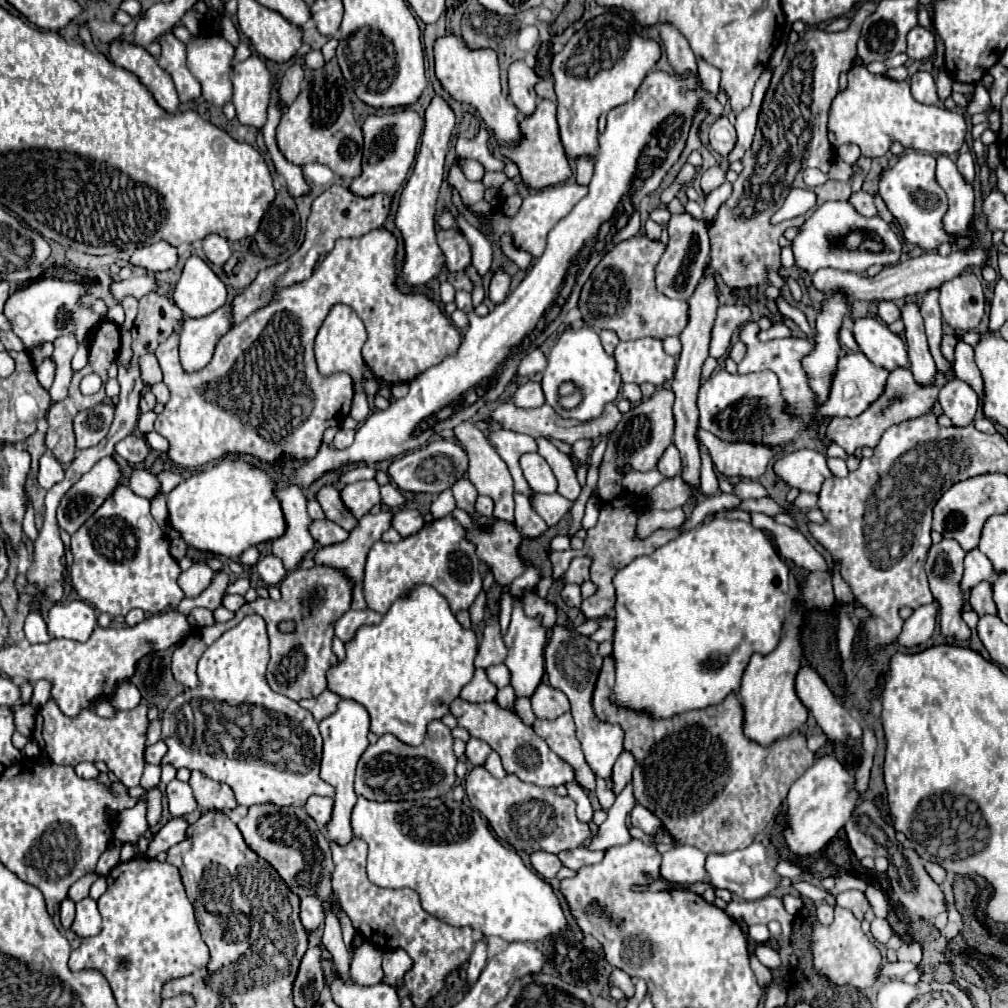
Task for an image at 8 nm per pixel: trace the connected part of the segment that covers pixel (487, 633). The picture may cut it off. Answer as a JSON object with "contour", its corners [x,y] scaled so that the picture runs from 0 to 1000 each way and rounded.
{"contour":[[[486,610],[482,614],[482,622],[480,622],[480,634],[476,638],[476,648],[470,656],[470,660],[474,664],[478,662],[486,662],[486,660],[494,660],[500,658],[502,654],[502,640],[498,636],[498,628],[496,628],[496,618],[494,618],[494,610]]]}

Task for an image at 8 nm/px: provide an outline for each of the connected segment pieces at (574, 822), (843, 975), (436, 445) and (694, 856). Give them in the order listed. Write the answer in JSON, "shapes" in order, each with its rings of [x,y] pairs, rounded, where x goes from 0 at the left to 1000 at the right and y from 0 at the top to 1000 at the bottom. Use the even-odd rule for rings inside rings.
{"shapes":[[[[470,761],[462,769],[462,787],[468,801],[474,803],[486,814],[492,828],[498,834],[506,836],[510,842],[518,842],[522,846],[530,844],[556,846],[571,842],[587,830],[583,816],[573,814],[569,805],[571,799],[565,791],[556,791],[552,789],[550,783],[520,777],[510,769],[492,773],[480,761]],[[550,809],[552,809],[552,820],[550,820]]],[[[829,900],[825,918],[810,918],[806,924],[807,956],[813,967],[817,967],[825,977],[847,977],[849,981],[859,981],[869,975],[871,963],[875,957],[875,945],[871,936],[857,928],[853,922],[853,914],[845,908],[845,904]]],[[[435,436],[419,445],[407,447],[405,451],[391,455],[391,459],[385,465],[385,471],[395,481],[395,485],[409,489],[437,489],[440,485],[446,485],[454,475],[462,473],[462,465],[464,465],[462,447],[452,438]]],[[[671,838],[657,850],[657,870],[665,874],[690,876],[700,872],[700,848],[685,838]]]]}

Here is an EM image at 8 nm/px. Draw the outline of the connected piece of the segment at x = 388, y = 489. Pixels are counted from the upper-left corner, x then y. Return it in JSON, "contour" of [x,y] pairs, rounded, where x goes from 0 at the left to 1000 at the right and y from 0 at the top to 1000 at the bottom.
{"contour":[[[389,479],[379,481],[379,483],[377,483],[377,491],[379,491],[379,497],[381,497],[385,503],[395,503],[395,501],[399,501],[399,497],[401,497],[401,493],[397,491],[397,487],[393,487],[393,483],[391,483]]]}

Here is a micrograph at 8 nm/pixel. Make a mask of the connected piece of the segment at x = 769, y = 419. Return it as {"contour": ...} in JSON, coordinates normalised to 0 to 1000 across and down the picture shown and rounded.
{"contour":[[[720,366],[710,368],[704,378],[694,384],[692,390],[694,424],[706,428],[716,438],[744,438],[750,441],[760,441],[766,445],[778,445],[786,441],[794,428],[794,414],[780,410],[780,398],[770,370],[722,370]]]}

